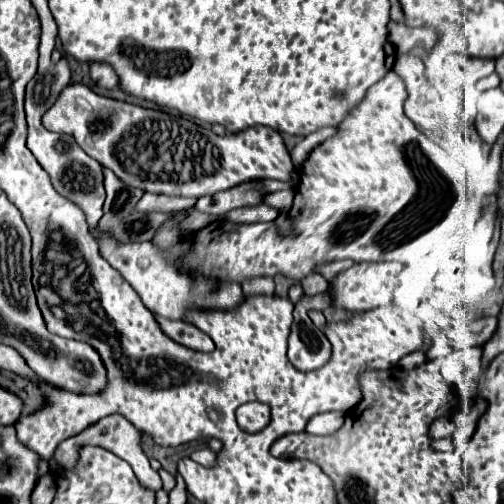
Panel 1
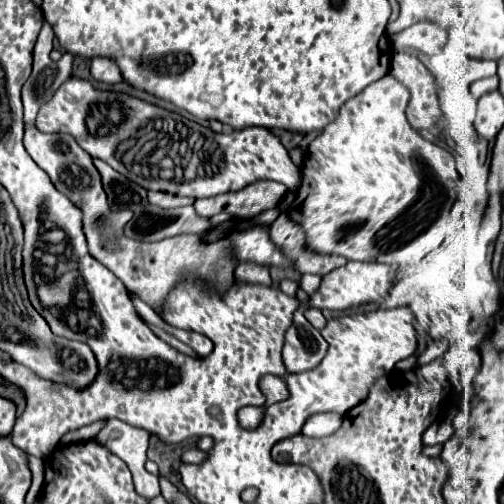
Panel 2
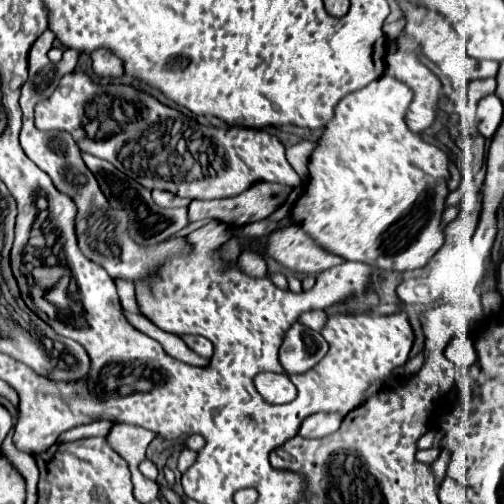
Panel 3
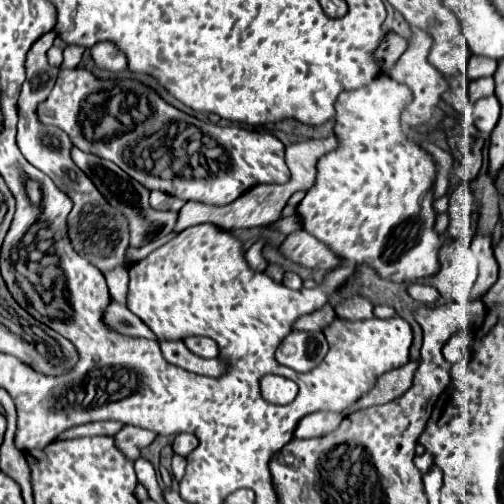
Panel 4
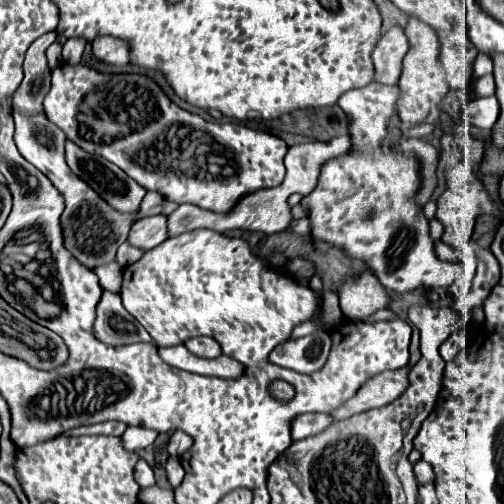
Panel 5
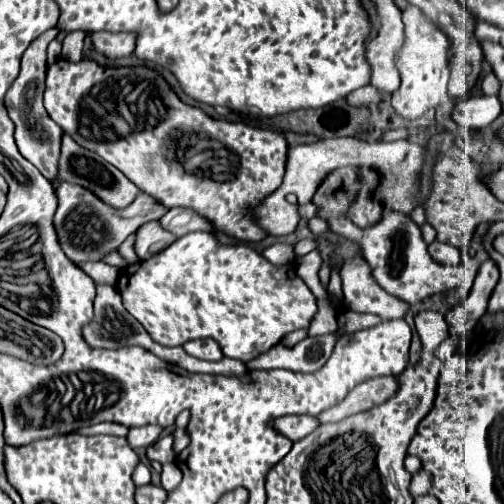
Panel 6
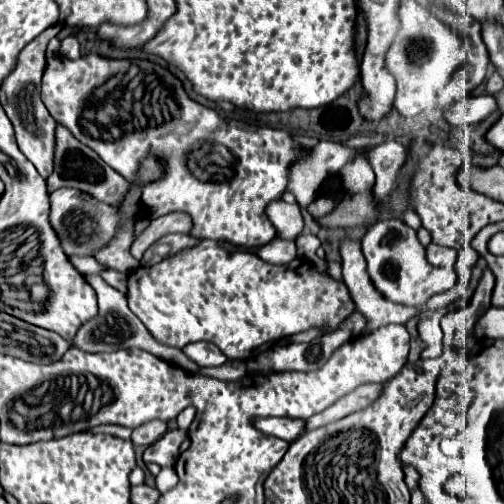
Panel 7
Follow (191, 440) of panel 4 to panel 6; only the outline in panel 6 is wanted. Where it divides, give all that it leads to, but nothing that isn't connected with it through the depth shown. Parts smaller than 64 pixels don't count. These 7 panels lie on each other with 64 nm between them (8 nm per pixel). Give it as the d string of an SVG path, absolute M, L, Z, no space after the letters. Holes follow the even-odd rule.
M176 428L172 434L174 434L174 452L180 454L190 444L190 436L182 428Z

